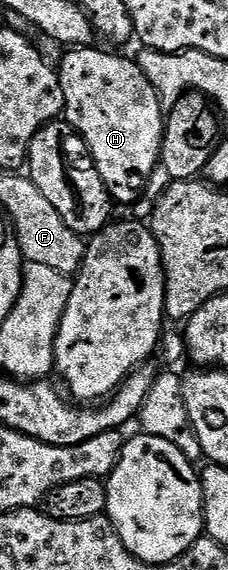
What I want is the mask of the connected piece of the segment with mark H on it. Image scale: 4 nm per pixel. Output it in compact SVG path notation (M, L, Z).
M89 45L69 50L68 56L58 63L58 74L64 94L62 115L88 146L98 173L108 186L108 194L117 204L131 205L145 194L144 186L147 185L148 178L161 166L160 150L164 148L166 111L154 85L150 85L146 73L135 58L123 59L120 55L111 55L108 51L95 51L94 48L95 46Z

